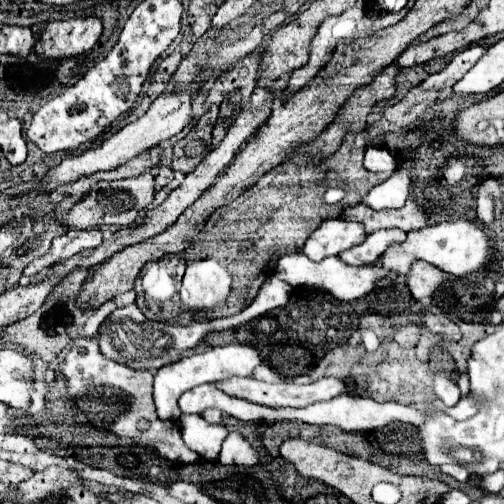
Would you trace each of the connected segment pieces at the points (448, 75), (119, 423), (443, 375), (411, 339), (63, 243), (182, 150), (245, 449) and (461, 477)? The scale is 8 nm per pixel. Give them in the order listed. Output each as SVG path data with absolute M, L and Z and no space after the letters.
M470 46L462 52L458 52L454 56L454 60L442 72L430 74L424 82L420 82L420 88L422 90L442 90L442 88L454 86L474 66L474 62L484 54L484 50L486 48L482 48L482 46Z
M98 334L92 338L76 338L72 350L66 354L64 364L56 372L56 376L62 376L66 380L66 394L64 398L76 400L82 396L98 396L100 392L122 396L126 398L126 406L122 412L112 420L108 426L108 432L118 438L128 438L130 442L152 450L164 460L178 462L178 464L196 464L200 458L194 450L190 450L180 434L180 424L174 420L160 420L156 414L156 406L152 400L152 382L154 374L148 370L132 370L120 362L114 362L106 356L102 356L98 346Z
M438 372L434 376L434 392L446 406L456 406L460 402L460 390L448 372Z
M410 324L408 328L394 334L394 342L400 344L402 348L414 348L418 344L418 338L420 338L420 326L416 324Z
M98 228L80 230L80 232L68 230L68 234L64 234L52 242L50 250L42 258L28 264L28 268L24 270L24 276L30 278L30 276L38 274L44 268L50 268L52 264L56 264L60 260L66 260L82 250L88 250L88 248L98 248L100 244L102 244L102 232Z
M192 130L186 138L182 138L174 146L174 156L172 156L170 168L180 170L184 174L190 174L206 158L208 152L210 152L208 144L204 140L200 140L200 138L196 138L196 134Z
M230 432L228 440L222 444L220 462L224 466L254 466L258 462L258 452L236 432Z
M445 464L440 468L444 474L448 474L448 476L452 476L452 478L456 478L458 482L466 482L468 480L468 470L464 468L464 466L460 466L458 464Z

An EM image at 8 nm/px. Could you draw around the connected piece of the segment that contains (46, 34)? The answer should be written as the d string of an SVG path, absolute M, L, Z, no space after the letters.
M96 16L48 22L38 38L34 52L44 60L62 60L88 52L102 34L102 22Z

